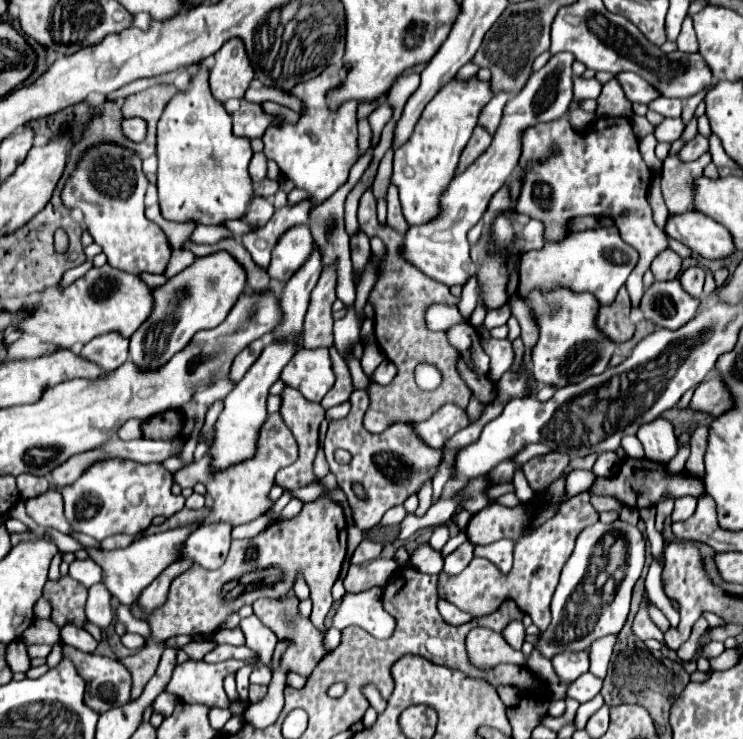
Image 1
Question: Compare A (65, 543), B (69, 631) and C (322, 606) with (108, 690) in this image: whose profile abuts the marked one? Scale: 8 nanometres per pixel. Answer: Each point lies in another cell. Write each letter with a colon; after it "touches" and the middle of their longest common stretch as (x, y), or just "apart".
A: apart
B: touches (77, 650)
C: touches (129, 675)

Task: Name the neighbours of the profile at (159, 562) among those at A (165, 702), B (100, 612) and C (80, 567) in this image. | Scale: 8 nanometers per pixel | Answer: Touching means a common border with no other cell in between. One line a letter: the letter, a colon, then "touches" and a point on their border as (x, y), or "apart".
A: apart
B: touches (107, 588)
C: touches (99, 565)

